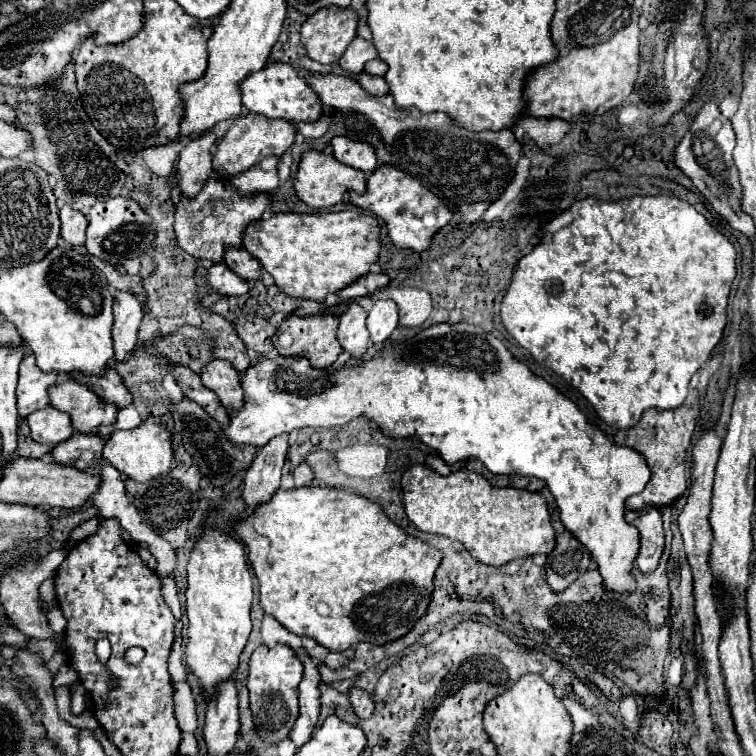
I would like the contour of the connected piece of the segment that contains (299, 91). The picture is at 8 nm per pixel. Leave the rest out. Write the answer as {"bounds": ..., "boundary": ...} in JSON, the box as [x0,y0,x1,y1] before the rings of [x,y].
{"bounds":[242,64,322,122],"boundary":[[[268,64],[266,68],[250,74],[242,84],[242,104],[266,118],[282,118],[288,122],[316,122],[322,116],[322,102],[318,94],[306,84],[304,76],[294,70],[290,64]]]}

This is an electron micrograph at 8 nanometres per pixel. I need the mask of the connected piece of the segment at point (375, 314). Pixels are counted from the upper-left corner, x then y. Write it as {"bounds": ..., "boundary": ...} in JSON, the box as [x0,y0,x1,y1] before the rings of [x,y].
{"bounds":[368,300,398,342],"boundary":[[[376,300],[368,312],[368,332],[374,342],[384,342],[398,326],[398,308],[392,300]]]}

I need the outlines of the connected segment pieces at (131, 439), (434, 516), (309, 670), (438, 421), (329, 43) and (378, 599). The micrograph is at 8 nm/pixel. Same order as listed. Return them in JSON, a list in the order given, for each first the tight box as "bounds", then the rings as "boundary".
[{"bounds":[104,418,172,482],"boundary":[[[148,418],[134,430],[116,430],[106,446],[104,446],[104,458],[120,472],[126,474],[128,478],[136,482],[148,482],[160,474],[166,474],[172,470],[172,444],[170,444],[170,434],[166,426],[158,424],[156,420]]]},{"bounds":[402,466,554,566],"boundary":[[[410,466],[402,474],[406,516],[416,528],[460,540],[482,564],[502,566],[516,558],[548,554],[554,548],[554,528],[544,498],[538,492],[518,488],[496,488],[470,470],[440,476],[428,466]]]},{"bounds":[290,648,320,746],"boundary":[[[298,648],[296,654],[304,664],[304,678],[298,688],[300,690],[300,716],[290,732],[290,738],[296,746],[304,746],[312,738],[312,732],[316,728],[318,714],[320,714],[320,690],[318,690],[320,672],[318,672],[318,666],[302,648]]]},{"bounds":[224,322,650,592],"boundary":[[[442,322],[406,340],[404,350],[400,342],[376,352],[360,364],[336,370],[318,370],[308,358],[300,356],[262,358],[240,374],[240,384],[244,388],[244,406],[238,412],[230,412],[230,426],[224,430],[234,444],[264,446],[272,438],[298,428],[338,428],[364,416],[390,438],[418,438],[434,448],[446,464],[478,458],[492,474],[536,476],[544,480],[552,492],[566,530],[588,548],[604,580],[604,588],[608,588],[608,592],[636,590],[632,568],[640,550],[640,534],[624,520],[624,502],[628,496],[640,494],[650,480],[646,462],[638,452],[632,452],[632,448],[616,446],[602,430],[592,428],[572,400],[544,378],[532,374],[530,368],[516,360],[490,332],[464,322]]]},{"bounds":[300,8,358,64],"boundary":[[[326,8],[302,24],[300,40],[308,56],[320,64],[332,64],[342,58],[354,40],[358,16],[352,8]]]},{"bounds":[236,486,442,652],"boundary":[[[304,486],[296,490],[278,490],[270,502],[260,504],[254,508],[254,512],[244,518],[242,522],[236,524],[236,534],[242,538],[242,542],[248,548],[248,556],[252,562],[252,570],[260,582],[260,606],[264,608],[266,614],[272,614],[284,628],[288,628],[292,634],[298,636],[312,636],[318,644],[322,644],[328,650],[342,652],[348,650],[350,646],[358,642],[370,642],[370,644],[386,644],[392,640],[398,640],[400,636],[406,636],[416,622],[426,614],[430,598],[432,598],[432,588],[434,588],[434,574],[436,568],[440,566],[442,552],[438,548],[426,546],[420,538],[410,536],[404,532],[398,524],[394,524],[384,510],[376,504],[370,502],[368,498],[356,496],[346,490],[336,490],[336,488],[322,488],[322,486]]]}]

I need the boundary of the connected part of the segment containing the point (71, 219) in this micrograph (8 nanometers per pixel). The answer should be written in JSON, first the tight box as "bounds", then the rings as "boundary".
{"bounds":[60,206,88,246],"boundary":[[[62,206],[60,222],[62,222],[62,238],[70,244],[82,246],[86,240],[86,226],[88,226],[86,216],[70,206]]]}

